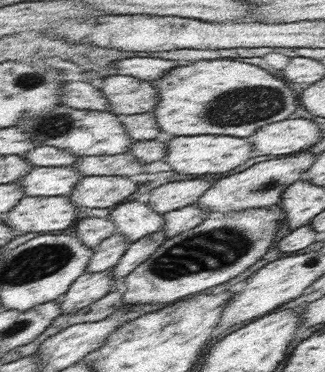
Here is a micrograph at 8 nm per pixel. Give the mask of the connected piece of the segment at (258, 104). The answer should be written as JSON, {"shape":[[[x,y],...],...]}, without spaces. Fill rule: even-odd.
{"shape":[[[232,58],[200,59],[190,65],[174,66],[160,79],[153,82],[160,99],[154,116],[162,132],[172,136],[230,135],[248,137],[256,133],[262,125],[284,121],[297,110],[300,104],[298,95],[285,79],[278,78],[268,71]]]}

